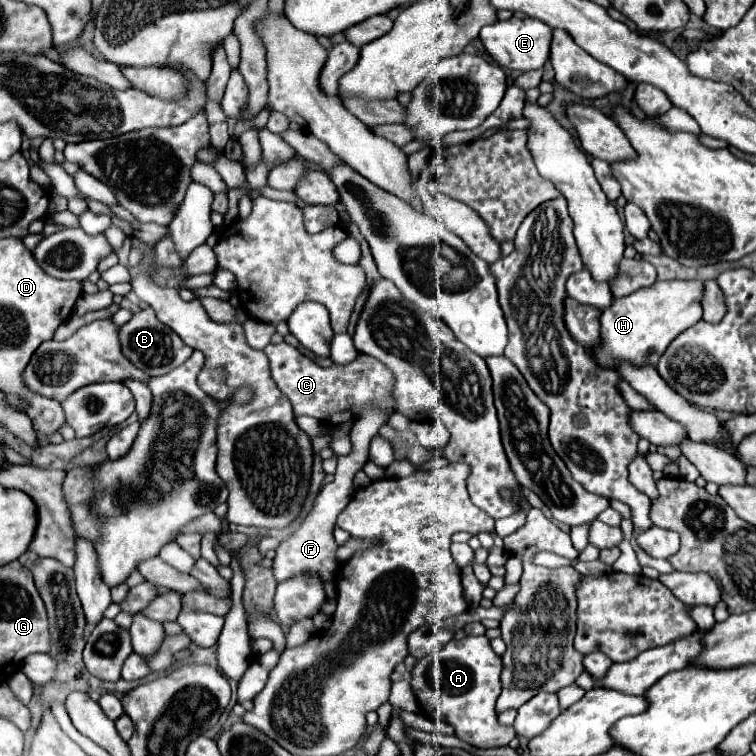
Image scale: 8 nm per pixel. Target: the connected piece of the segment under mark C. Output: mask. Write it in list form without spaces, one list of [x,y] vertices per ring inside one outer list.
[[[287,342],[267,344],[263,352],[273,366],[271,376],[279,390],[291,400],[295,416],[313,416],[321,422],[337,426],[343,422],[353,422],[369,402],[383,406],[387,412],[395,412],[395,402],[391,398],[393,374],[379,360],[367,354],[359,354],[357,360],[347,366],[333,364],[331,368],[321,368]]]

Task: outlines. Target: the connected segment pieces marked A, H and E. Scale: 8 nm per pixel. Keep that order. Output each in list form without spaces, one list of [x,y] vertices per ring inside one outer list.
[[[453,636],[451,642],[447,642],[439,652],[429,656],[431,656],[431,664],[427,666],[423,658],[415,658],[409,653],[404,660],[406,665],[413,668],[411,686],[413,684],[431,686],[431,688],[423,688],[425,694],[417,694],[421,696],[419,702],[437,710],[441,714],[441,720],[451,724],[455,728],[455,736],[461,738],[463,742],[469,742],[477,748],[507,746],[517,736],[517,732],[513,726],[501,724],[495,712],[495,700],[499,698],[499,692],[501,692],[499,676],[501,676],[503,664],[501,664],[501,656],[497,656],[489,646],[489,638],[465,636],[461,640],[455,640]]]
[[[669,280],[655,282],[649,288],[641,288],[629,296],[613,300],[613,304],[601,312],[599,344],[589,348],[591,356],[601,368],[611,368],[615,360],[631,360],[631,364],[657,366],[673,338],[701,320],[701,296],[701,280]]]
[[[509,18],[509,20],[499,20],[497,24],[487,24],[481,28],[479,38],[487,52],[493,56],[493,60],[511,70],[537,70],[543,68],[543,64],[549,60],[549,46],[551,46],[551,32],[553,28],[543,24],[541,20],[535,18]]]

